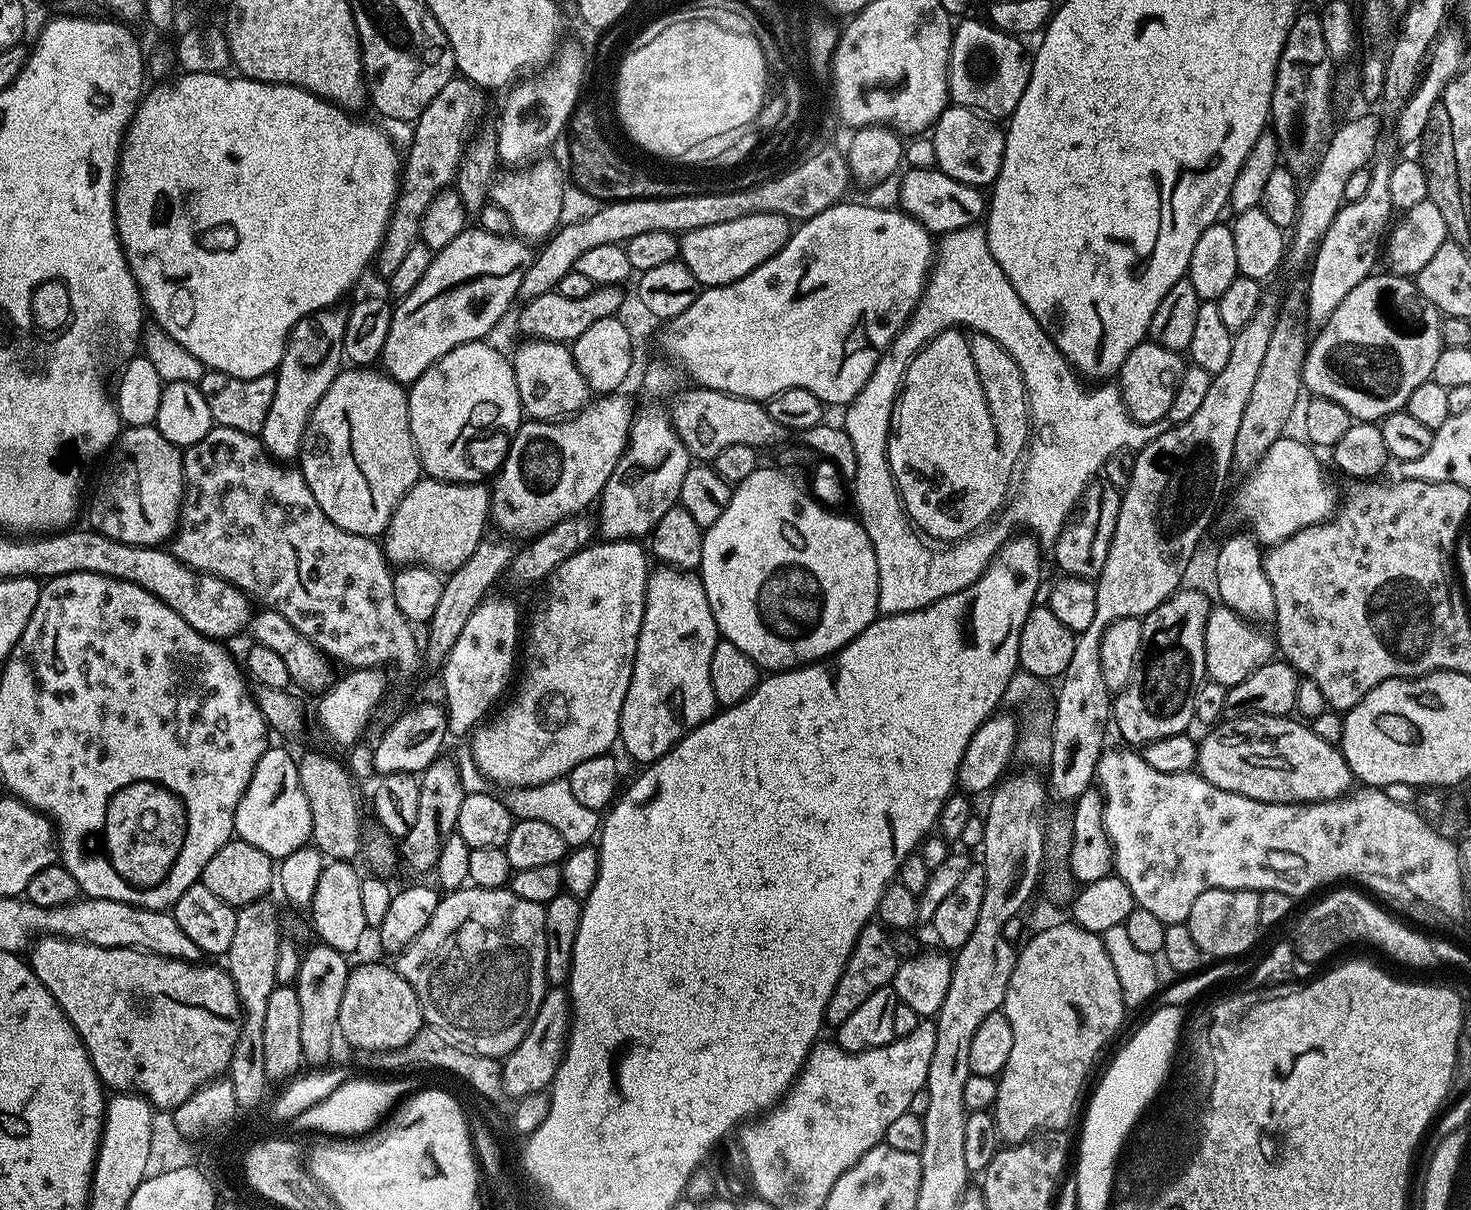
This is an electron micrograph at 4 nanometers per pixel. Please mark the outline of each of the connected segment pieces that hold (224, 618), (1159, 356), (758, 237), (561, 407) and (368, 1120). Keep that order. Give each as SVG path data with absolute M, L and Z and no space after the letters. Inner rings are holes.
M60 530L48 536L52 541L52 544L48 544L48 552L56 552L56 576L71 572L93 572L142 586L163 604L170 606L170 610L177 612L195 632L201 632L216 642L224 642L227 636L247 627L250 618L249 597L224 580L193 572L177 560L171 551L160 546L127 544L95 530L68 531L72 530Z
M1145 342L1130 350L1118 373L1118 387L1132 419L1140 424L1159 425L1160 419L1163 421L1167 417L1170 402L1174 402L1174 394L1182 382L1186 367L1184 360L1185 357L1181 353L1163 348L1155 342Z
M783 211L752 213L730 222L690 229L679 237L679 259L694 274L694 278L704 288L717 288L723 284L733 284L750 274L762 262L769 260L787 242L790 235L788 220Z
M539 339L526 343L517 350L516 356L511 357L521 409L531 419L553 422L571 418L583 411L590 400L590 389L574 362L571 347L567 343Z
M404 1074L399 1078L365 1077L345 1079L326 1099L300 1113L295 1118L295 1127L318 1130L326 1134L332 1134L334 1136L331 1137L334 1138L362 1136L373 1131L379 1125L380 1116L385 1111L386 1114L398 1102L396 1101L398 1097L404 1098L412 1095L412 1093L418 1091L420 1086L419 1077L412 1074Z

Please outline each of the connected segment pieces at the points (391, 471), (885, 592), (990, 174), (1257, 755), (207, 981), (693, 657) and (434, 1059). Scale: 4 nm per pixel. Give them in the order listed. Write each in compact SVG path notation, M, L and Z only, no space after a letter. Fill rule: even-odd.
M348 366L345 369L345 372L337 371L333 375L332 381L324 389L322 398L312 408L312 415L308 418L308 428L304 432L303 440L300 441L298 471L303 474L310 494L314 494L314 502L318 502L318 506L324 511L326 518L330 518L330 522L334 522L338 527L350 534L376 538L379 537L379 532L380 535L387 533L388 523L391 522L394 510L399 506L401 498L414 487L417 480L421 479L420 455L416 452L416 443L410 434L408 394L405 385L399 384L398 381L392 379L391 376L383 371L377 370L377 372L372 372L376 370L368 366Z
M892 354L880 357L863 393L847 405L844 426L857 455L857 472L850 496L856 499L856 508L860 511L858 519L878 558L879 611L885 615L914 612L968 588L982 575L990 559L989 552L982 550L981 544L972 536L936 553L916 544L916 534L911 530L902 505L902 493L908 489L908 476L904 476L904 472L908 472L908 463L902 460L904 432L900 432L900 428L891 428L894 397L902 384L901 373L898 368L896 372L895 364Z
M945 108L930 132L936 155L935 167L960 183L975 186L991 185L1000 172L1004 157L1004 132L1001 125L999 128L996 124L999 123L971 108Z
M1257 715L1225 719L1208 732L1198 744L1196 763L1204 779L1227 792L1242 794L1258 802L1271 804L1319 804L1322 800L1339 800L1353 787L1354 777L1344 754L1335 744L1328 744L1312 732L1307 723L1287 716Z
M45 935L32 948L32 960L30 967L50 990L50 994L56 1000L58 1007L64 1012L64 1016L76 1028L80 1035L80 1040L88 1050L88 1056L92 1060L92 1067L96 1069L96 1075L100 1077L105 1085L108 1084L112 1090L132 1090L146 1097L153 1109L168 1108L174 1110L186 1098L190 1098L196 1093L197 1088L205 1084L211 1078L217 1077L227 1069L228 1063L232 1061L234 1046L240 1037L240 1022L242 1019L242 1009L240 1000L236 997L236 987L232 984L232 978L227 971L216 968L199 968L201 965L187 960L171 960L169 956L157 956L155 952L146 952L139 948L103 948L86 944L83 940L70 940L62 936Z
M660 566L649 571L648 584L644 588L644 610L640 618L640 632L634 638L636 646L636 661L632 667L632 677L630 678L630 686L624 692L624 701L622 702L622 710L620 711L620 734L619 743L624 743L624 748L640 763L640 766L647 766L659 760L661 756L668 753L673 746L678 743L687 732L705 724L712 719L717 711L718 705L714 698L714 686L710 686L710 657L714 655L714 646L718 639L718 629L716 627L716 619L710 610L710 602L706 598L706 590L700 582L699 575L693 574L688 570L679 570L671 566Z
M423 1027L414 1034L414 1038L406 1046L401 1048L390 1048L387 1050L372 1050L367 1053L364 1064L369 1068L367 1070L372 1074L396 1074L401 1070L416 1070L412 1068L436 1069L439 1065L448 1068L454 1068L455 1074L460 1072L461 1076L472 1080L472 1089L479 1089L484 1096L484 1100L490 1102L502 1092L500 1082L500 1069L502 1067L499 1059L491 1056L483 1056L477 1052L470 1052L466 1048L461 1048L458 1044L453 1044L444 1033L439 1032L437 1028ZM399 1068L404 1068L400 1069Z

